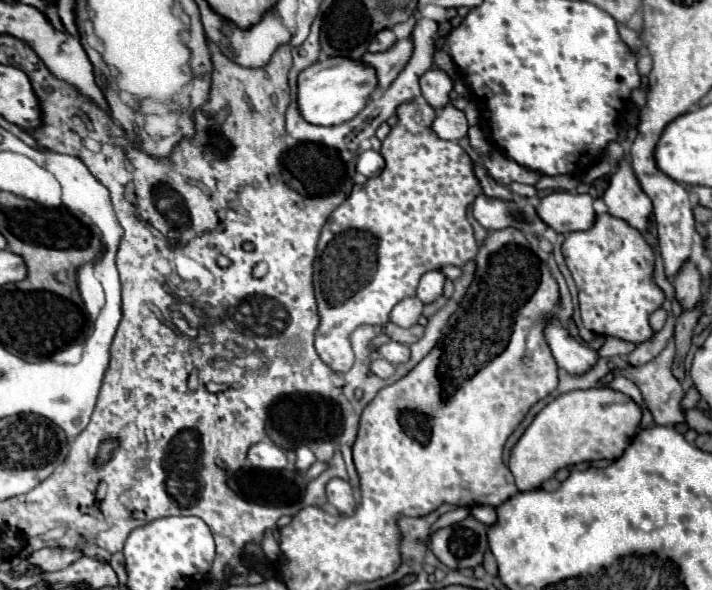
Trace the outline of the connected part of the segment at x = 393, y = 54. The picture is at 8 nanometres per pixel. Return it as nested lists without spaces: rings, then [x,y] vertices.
[[[406,38],[406,40],[398,40],[390,50],[382,54],[370,54],[370,52],[364,54],[362,62],[376,72],[378,78],[376,88],[384,90],[400,74],[400,70],[410,60],[410,56],[412,56],[412,40]]]

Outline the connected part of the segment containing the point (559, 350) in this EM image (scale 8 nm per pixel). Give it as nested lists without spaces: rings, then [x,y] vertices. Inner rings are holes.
[[[550,320],[548,328],[546,328],[546,338],[548,338],[550,350],[552,350],[558,366],[564,368],[572,376],[586,374],[588,370],[592,370],[596,366],[596,362],[600,358],[596,350],[580,344],[556,320]]]

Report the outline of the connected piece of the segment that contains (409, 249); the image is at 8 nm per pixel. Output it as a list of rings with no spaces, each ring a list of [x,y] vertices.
[[[400,104],[398,124],[390,130],[382,142],[380,154],[386,160],[384,170],[368,178],[364,184],[356,184],[346,202],[332,212],[322,228],[318,254],[314,262],[314,294],[318,302],[320,324],[316,330],[314,348],[320,360],[334,372],[340,372],[336,360],[340,360],[340,328],[358,328],[362,324],[386,324],[388,314],[406,296],[416,294],[418,280],[428,270],[438,270],[446,264],[462,266],[478,254],[478,244],[470,222],[466,220],[466,208],[476,196],[482,194],[482,186],[474,174],[470,156],[458,146],[458,142],[442,140],[432,132],[432,120],[436,112],[428,104]]]

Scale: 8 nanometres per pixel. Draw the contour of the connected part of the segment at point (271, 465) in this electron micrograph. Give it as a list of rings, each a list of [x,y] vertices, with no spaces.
[[[270,440],[260,442],[260,444],[254,444],[248,450],[248,460],[252,462],[252,466],[262,468],[262,470],[282,470],[288,464],[284,450],[278,448]]]

